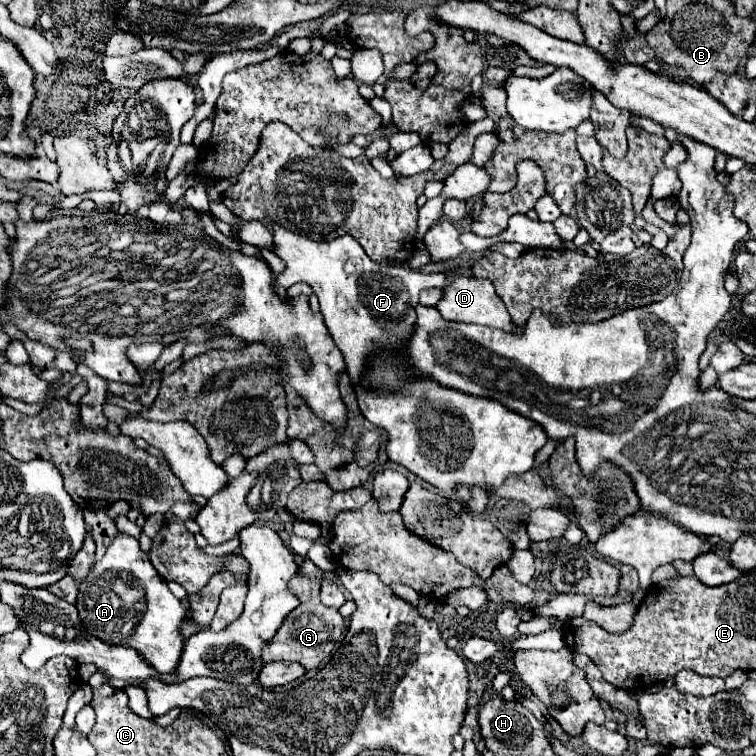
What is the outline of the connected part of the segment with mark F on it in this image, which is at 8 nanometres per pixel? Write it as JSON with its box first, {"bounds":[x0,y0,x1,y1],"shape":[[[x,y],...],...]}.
{"bounds":[270,224,452,382],"shape":[[[272,224],[270,232],[274,238],[272,252],[286,262],[284,272],[278,274],[276,285],[288,289],[304,282],[316,292],[324,322],[342,350],[346,370],[354,382],[358,382],[370,354],[376,348],[392,348],[398,346],[400,340],[408,338],[416,322],[414,306],[418,304],[420,290],[444,286],[452,274],[422,274],[410,268],[376,264],[352,236],[342,236],[330,242],[314,242],[306,236],[284,230],[278,224]]]}

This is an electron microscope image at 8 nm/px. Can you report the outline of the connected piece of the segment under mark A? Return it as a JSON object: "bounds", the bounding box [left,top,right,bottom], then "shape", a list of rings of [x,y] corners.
{"bounds":[76,534,190,674],"shape":[[[118,534],[114,538],[106,556],[94,562],[90,574],[80,582],[76,608],[84,628],[96,634],[96,638],[110,646],[132,646],[158,674],[176,672],[180,650],[184,650],[180,628],[190,618],[190,608],[168,590],[166,580],[160,578],[148,556],[140,550],[136,538],[128,534]]]}

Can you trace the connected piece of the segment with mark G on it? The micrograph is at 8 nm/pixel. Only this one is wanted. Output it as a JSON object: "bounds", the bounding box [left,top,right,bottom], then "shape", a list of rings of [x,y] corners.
{"bounds":[262,576,344,670],"shape":[[[294,576],[292,582],[288,582],[288,590],[292,590],[292,594],[296,594],[296,598],[300,598],[300,606],[296,610],[292,610],[292,614],[288,614],[288,618],[284,618],[280,630],[264,644],[262,660],[264,662],[290,660],[290,662],[302,664],[306,670],[320,668],[330,658],[334,644],[340,640],[340,636],[344,632],[344,618],[340,616],[340,612],[336,608],[324,606],[320,602],[320,598],[318,598],[320,578],[310,580],[310,578]]]}

